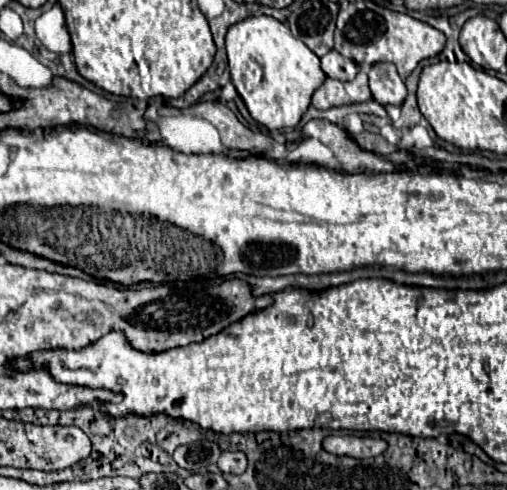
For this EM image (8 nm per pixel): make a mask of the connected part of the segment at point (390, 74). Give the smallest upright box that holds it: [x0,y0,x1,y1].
[370,63,406,107]

